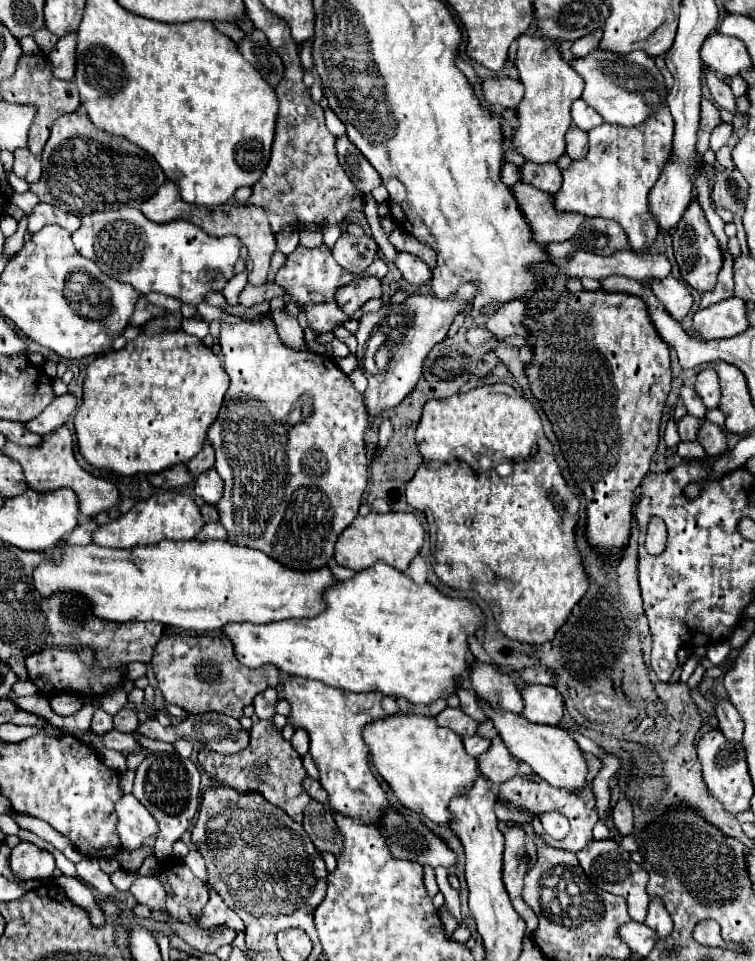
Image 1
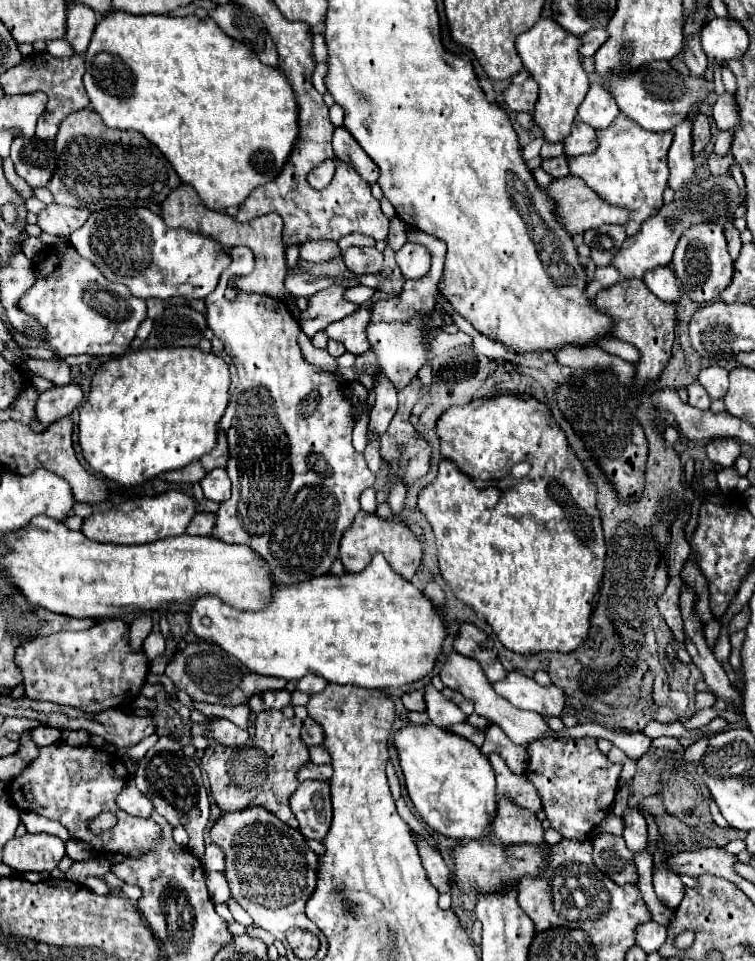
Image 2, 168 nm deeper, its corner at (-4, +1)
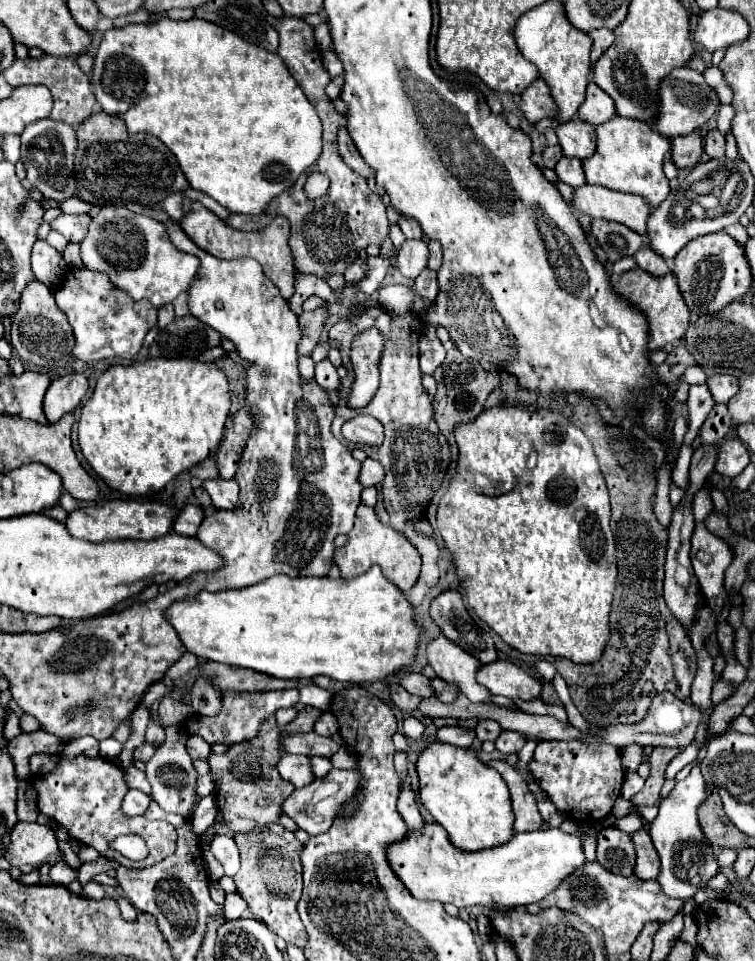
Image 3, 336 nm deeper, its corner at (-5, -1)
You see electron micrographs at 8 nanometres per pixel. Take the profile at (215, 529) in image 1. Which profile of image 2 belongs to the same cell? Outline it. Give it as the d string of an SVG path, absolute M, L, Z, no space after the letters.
M197 513L195 517L193 517L193 521L191 521L191 525L187 527L187 533L189 535L211 535L211 531L213 531L213 527L215 527L215 515L213 513Z

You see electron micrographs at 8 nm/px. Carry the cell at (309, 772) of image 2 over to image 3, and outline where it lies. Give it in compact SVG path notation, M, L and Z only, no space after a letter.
M282 755L278 773L282 775L282 779L290 781L294 787L310 785L314 779L306 755Z

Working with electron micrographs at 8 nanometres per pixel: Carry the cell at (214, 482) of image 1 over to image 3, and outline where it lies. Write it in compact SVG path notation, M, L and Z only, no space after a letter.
M206 479L204 489L216 509L234 509L234 505L238 505L238 483L234 479Z

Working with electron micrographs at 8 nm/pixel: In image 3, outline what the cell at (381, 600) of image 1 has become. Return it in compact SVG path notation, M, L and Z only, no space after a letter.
M378 565L352 579L292 579L286 575L274 575L246 589L226 589L218 593L200 591L196 597L174 601L166 609L166 619L176 629L184 647L196 657L248 667L278 679L312 679L316 675L328 675L336 681L352 683L380 681L414 661L420 637L420 631L412 621L410 603L404 593L382 575Z

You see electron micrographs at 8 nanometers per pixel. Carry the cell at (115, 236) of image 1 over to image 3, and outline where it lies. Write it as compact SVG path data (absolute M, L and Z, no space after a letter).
M102 207L96 213L96 217L92 217L90 231L88 231L86 239L80 245L82 245L82 261L84 261L86 269L106 273L110 283L116 289L128 293L134 301L148 299L156 307L172 303L182 291L186 291L188 285L192 283L192 279L196 277L198 267L200 267L200 259L198 257L182 253L170 243L164 223L160 223L160 221L148 217L148 215L132 213L126 207Z

